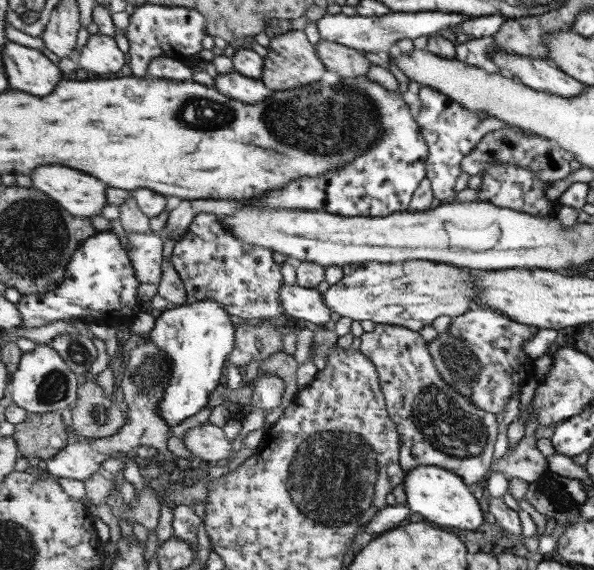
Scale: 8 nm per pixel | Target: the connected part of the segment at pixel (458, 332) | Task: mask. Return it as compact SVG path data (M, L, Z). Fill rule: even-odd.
M475 307L466 312L463 316L455 317L451 321L449 332L439 333L437 338L427 341L431 356L434 357L435 364L438 365L439 374L451 385L454 385L460 393L470 397L471 401L488 412L499 414L506 409L506 403L510 395L516 392L519 395L519 387L533 378L532 362L530 355L524 353L522 345L528 337L537 330L536 327L524 325L519 321L514 321L506 313L500 313L498 309L491 307Z

